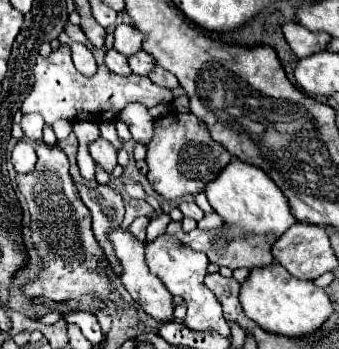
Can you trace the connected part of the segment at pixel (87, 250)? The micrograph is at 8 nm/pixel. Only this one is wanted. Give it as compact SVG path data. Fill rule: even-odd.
M36 145L37 162L34 171L26 175L16 175L18 189L28 201L30 207L30 229L34 245L44 261L40 277L24 287L28 297L42 297L48 301L66 301L66 299L80 299L82 295L90 293L102 303L112 301L114 305L120 303L120 295L110 289L106 279L106 255L98 241L92 235L92 217L88 207L82 203L80 195L76 193L74 181L69 173L69 161L64 151L58 145Z

